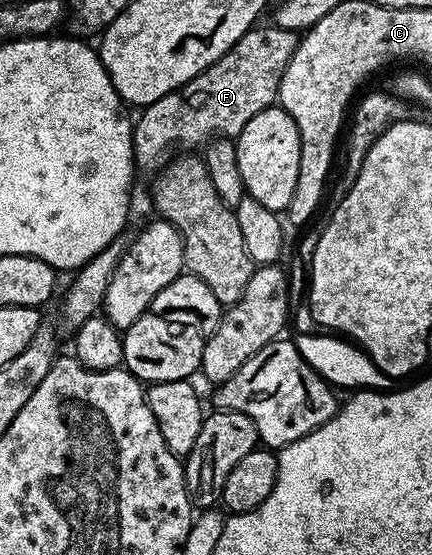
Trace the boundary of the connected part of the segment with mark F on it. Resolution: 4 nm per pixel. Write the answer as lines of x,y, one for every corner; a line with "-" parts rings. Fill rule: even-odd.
263,26
252,27
229,53
193,77
193,81
142,108
140,115
143,116
133,123
136,172
154,176
171,162
172,153
198,148
212,136
238,137
257,113
278,100
281,77
297,49
300,36
289,29

